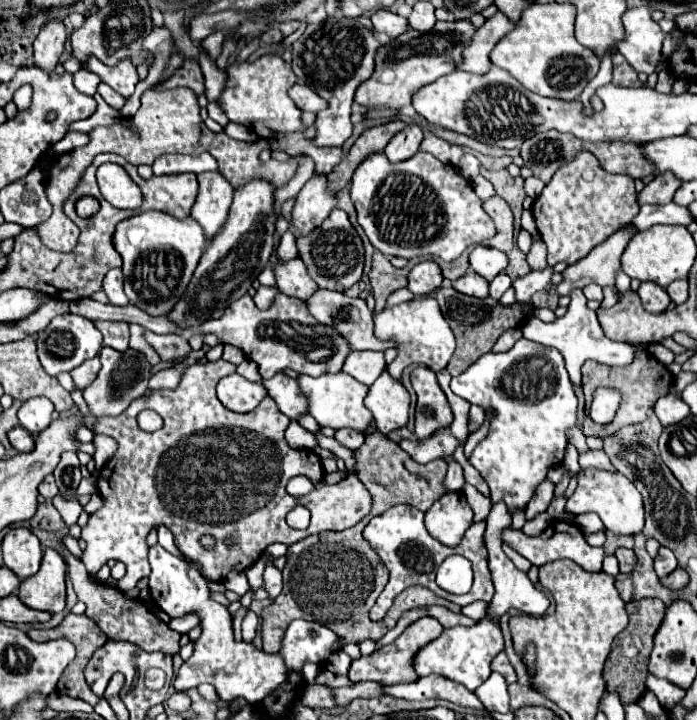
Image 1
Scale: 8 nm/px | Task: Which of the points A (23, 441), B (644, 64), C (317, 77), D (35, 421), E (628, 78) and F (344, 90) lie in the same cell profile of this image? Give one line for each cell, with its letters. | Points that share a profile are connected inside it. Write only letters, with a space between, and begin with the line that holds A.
A
B
C F
D
E

